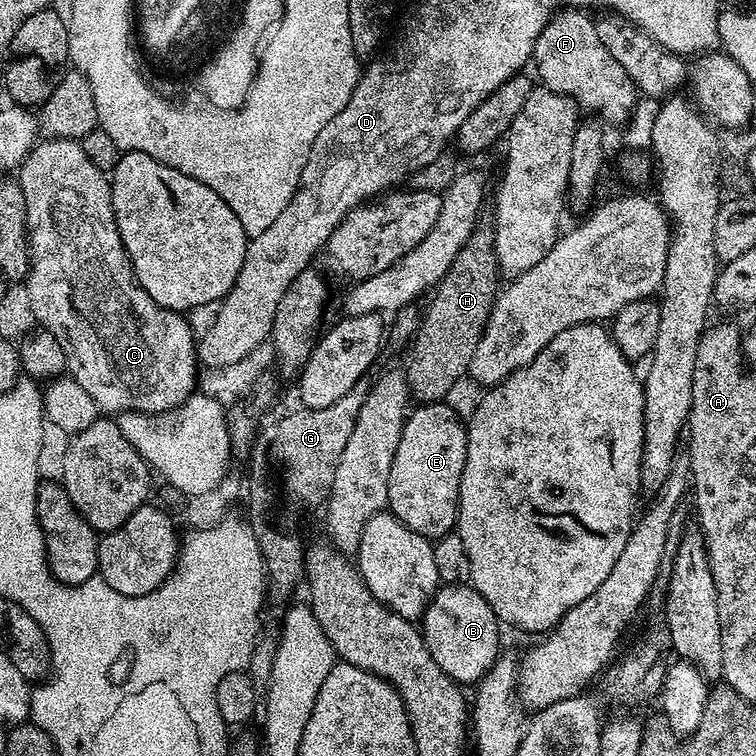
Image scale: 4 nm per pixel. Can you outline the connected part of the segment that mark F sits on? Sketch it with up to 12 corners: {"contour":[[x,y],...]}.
{"contour":[[561,10],[532,51],[539,83],[623,125],[638,89],[598,38]]}

